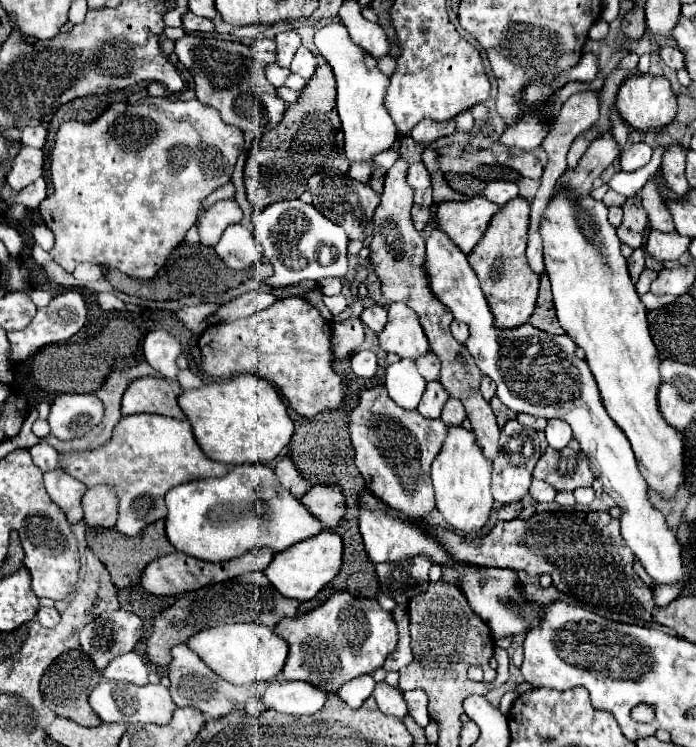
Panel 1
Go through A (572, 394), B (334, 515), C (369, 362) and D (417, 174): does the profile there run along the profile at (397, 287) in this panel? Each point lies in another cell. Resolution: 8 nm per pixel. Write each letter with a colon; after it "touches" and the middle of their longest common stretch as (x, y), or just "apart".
A: touches (431, 287)
B: apart
C: apart
D: touches (406, 179)

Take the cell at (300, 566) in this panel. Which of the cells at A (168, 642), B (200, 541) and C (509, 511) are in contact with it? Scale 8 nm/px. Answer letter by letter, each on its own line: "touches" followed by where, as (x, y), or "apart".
A: touches (278, 590)
B: touches (299, 541)
C: apart

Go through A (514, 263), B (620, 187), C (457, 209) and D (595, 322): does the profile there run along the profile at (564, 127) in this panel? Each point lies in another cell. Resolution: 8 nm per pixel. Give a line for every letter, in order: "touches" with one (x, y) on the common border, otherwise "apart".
A: touches (526, 243)
B: apart
C: apart
D: touches (538, 228)

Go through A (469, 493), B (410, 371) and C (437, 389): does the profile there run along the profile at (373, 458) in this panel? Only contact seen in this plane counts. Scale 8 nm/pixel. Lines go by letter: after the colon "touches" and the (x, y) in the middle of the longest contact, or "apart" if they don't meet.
A: touches (432, 464)
B: touches (394, 400)
C: touches (426, 416)

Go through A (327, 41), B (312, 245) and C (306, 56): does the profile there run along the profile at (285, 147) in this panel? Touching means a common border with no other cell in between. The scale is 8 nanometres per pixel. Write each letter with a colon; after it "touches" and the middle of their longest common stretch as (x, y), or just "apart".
A: touches (336, 107)
B: touches (279, 200)
C: touches (314, 70)

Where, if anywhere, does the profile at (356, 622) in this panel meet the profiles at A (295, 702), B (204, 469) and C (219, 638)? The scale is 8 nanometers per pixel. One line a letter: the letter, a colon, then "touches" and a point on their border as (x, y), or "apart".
A: touches (306, 683)
B: apart
C: touches (288, 648)

